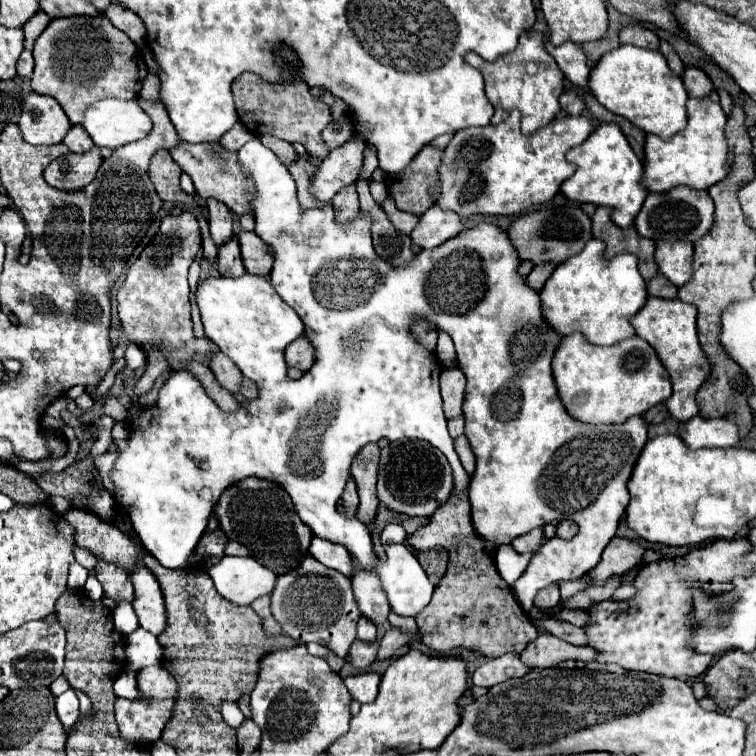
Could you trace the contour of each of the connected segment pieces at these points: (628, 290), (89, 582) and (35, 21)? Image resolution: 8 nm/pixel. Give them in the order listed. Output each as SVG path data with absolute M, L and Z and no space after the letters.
M590 239L586 247L566 259L548 277L548 283L540 289L542 315L546 323L560 335L582 333L592 345L612 345L634 335L630 317L646 303L646 283L638 273L636 255L624 253L614 259L602 259L602 241Z
M89 575L86 580L84 591L92 601L100 600L103 595L103 589L95 576Z
M38 11L38 13L22 27L22 31L24 31L24 49L32 51L36 37L46 29L48 23L50 23L50 17L48 17L44 11Z

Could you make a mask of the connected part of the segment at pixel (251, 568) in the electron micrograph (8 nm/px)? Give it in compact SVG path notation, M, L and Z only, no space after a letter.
M224 557L210 569L216 589L234 605L250 605L262 595L270 595L275 587L274 572L254 557Z

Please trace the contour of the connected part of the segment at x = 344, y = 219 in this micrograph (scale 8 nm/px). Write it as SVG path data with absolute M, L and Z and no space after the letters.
M350 185L344 187L340 193L336 193L336 197L332 199L332 205L334 205L334 215L338 223L352 223L360 213L358 193Z

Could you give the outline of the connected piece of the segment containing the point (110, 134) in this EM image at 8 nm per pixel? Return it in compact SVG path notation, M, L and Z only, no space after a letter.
M102 99L96 101L80 123L98 147L122 147L144 139L152 131L152 119L138 101Z

